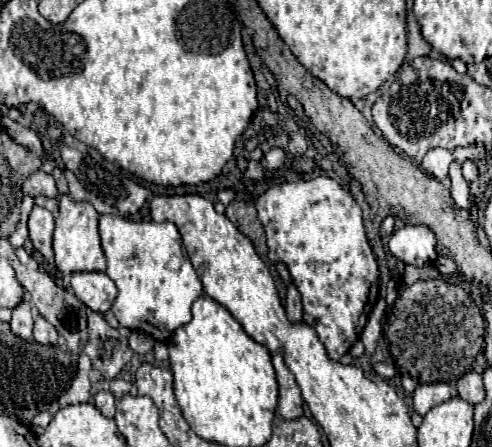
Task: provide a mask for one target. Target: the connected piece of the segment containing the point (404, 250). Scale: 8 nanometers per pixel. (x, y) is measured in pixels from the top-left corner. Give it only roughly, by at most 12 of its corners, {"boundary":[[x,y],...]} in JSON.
{"boundary":[[404,226],[388,244],[412,266],[432,264],[436,234],[428,226]]}

